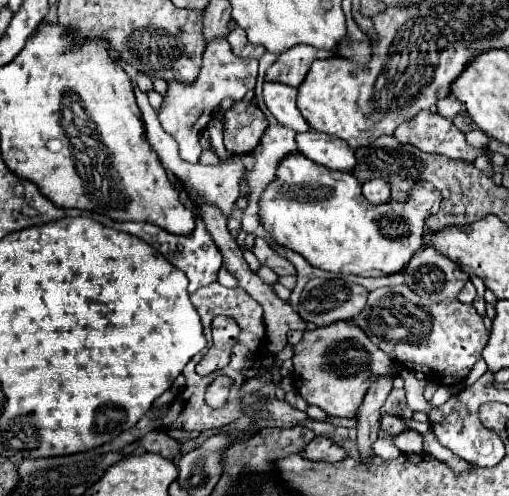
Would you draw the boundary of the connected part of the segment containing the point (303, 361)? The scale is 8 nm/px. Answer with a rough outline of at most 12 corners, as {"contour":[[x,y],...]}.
{"contour":[[349,322],[307,330],[293,384],[353,418],[391,358]]}

